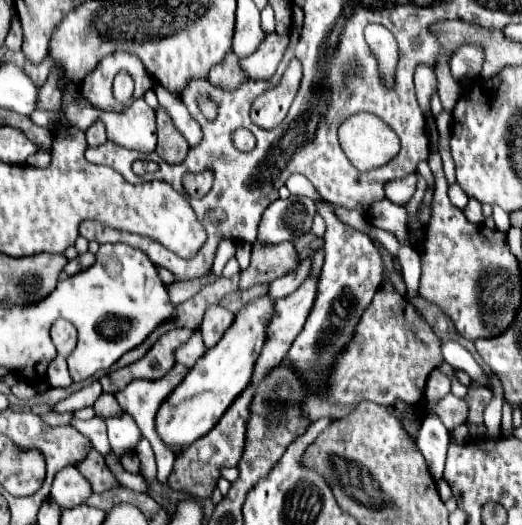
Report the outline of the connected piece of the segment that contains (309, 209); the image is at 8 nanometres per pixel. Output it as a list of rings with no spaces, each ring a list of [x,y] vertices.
[[[290,195],[288,199],[278,199],[270,203],[258,223],[258,237],[264,245],[276,245],[290,241],[296,235],[304,235],[312,227],[316,215],[316,205],[308,197]]]

